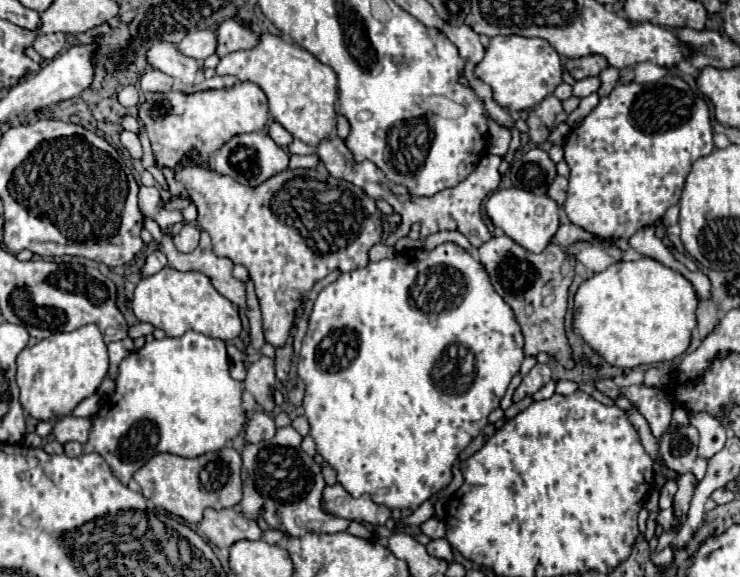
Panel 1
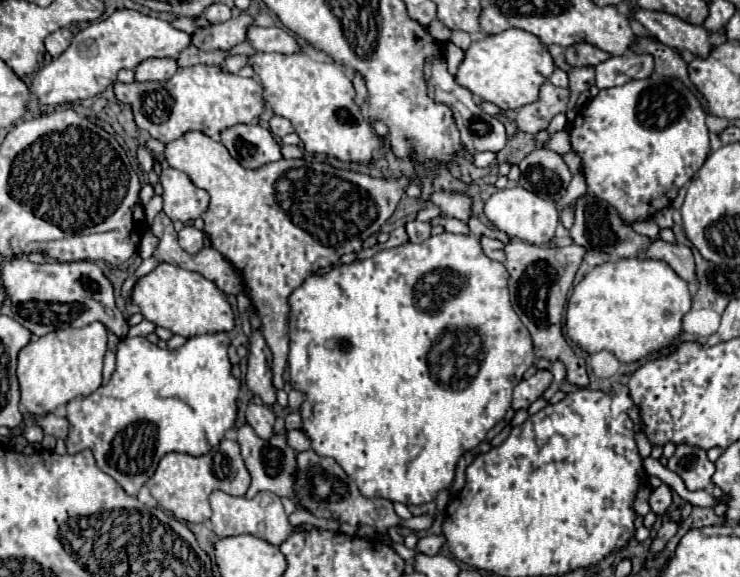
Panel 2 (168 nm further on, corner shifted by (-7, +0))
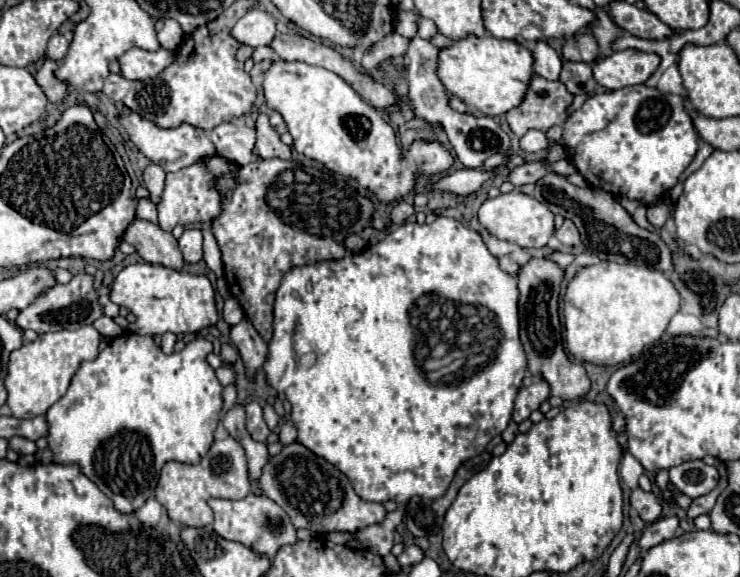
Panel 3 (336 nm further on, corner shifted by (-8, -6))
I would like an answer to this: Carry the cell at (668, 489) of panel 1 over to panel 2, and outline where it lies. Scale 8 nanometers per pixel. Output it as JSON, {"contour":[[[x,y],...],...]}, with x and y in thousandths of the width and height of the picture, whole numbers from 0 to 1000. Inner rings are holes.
{"contour":[[[893,839],[888,849],[882,849],[882,856],[880,856],[880,863],[877,863],[880,884],[882,884],[888,894],[901,891],[901,884],[904,884],[904,877],[907,877],[907,860],[909,860],[909,849],[907,849],[901,839]]]}

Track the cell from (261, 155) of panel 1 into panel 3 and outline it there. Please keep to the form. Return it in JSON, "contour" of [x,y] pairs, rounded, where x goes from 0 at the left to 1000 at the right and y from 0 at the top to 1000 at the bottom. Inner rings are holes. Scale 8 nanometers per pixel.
{"contour":[[[303,211],[284,225],[284,243],[292,263],[324,288],[346,281],[341,256],[346,250],[343,222],[335,222],[330,211]]]}

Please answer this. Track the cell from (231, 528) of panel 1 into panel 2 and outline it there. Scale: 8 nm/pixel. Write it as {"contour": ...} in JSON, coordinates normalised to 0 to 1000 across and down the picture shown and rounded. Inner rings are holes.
{"contour":[[[288,853],[282,860],[282,870],[285,870],[285,884],[288,884],[285,908],[288,908],[288,922],[293,925],[293,932],[339,925],[339,929],[361,936],[364,943],[377,946],[393,925],[393,908],[388,901],[380,863],[369,854],[351,853],[342,867],[334,867],[328,860],[318,863],[318,860],[309,860],[301,853]]]}

